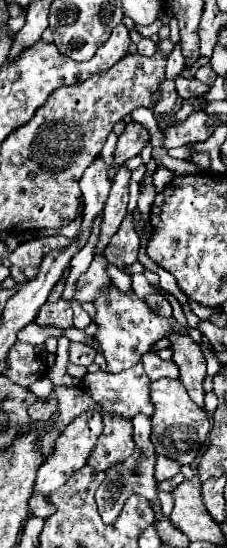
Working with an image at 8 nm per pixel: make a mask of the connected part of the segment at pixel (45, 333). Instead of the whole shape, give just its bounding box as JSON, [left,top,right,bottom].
[17,324,61,344]

